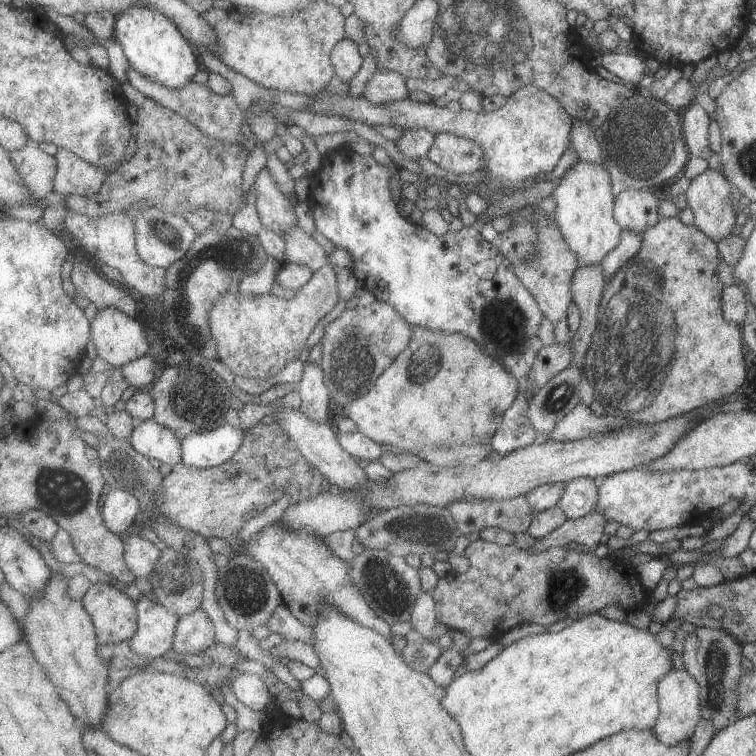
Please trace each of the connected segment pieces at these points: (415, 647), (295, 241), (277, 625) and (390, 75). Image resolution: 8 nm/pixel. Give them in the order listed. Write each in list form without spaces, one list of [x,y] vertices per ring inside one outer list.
[[[415,628],[408,638],[410,640],[403,652],[405,659],[420,672],[430,673],[432,668],[442,658],[442,648],[434,641],[427,639]]]
[[[301,227],[291,229],[285,239],[289,262],[309,266],[316,273],[331,262],[325,246],[322,246],[314,235],[304,232]]]
[[[287,604],[280,605],[267,626],[272,633],[282,634],[289,642],[302,640],[314,646],[317,643],[317,634],[314,628],[306,626]]]
[[[379,71],[366,88],[365,96],[377,105],[410,99],[411,94],[406,86],[406,81],[407,78],[400,73]]]

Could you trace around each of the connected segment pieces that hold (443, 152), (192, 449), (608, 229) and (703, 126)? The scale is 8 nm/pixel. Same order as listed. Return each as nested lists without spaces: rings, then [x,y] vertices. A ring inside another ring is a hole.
[[[450,133],[437,135],[428,157],[455,174],[472,174],[488,164],[484,149],[476,141]]]
[[[228,422],[212,432],[194,433],[183,439],[183,464],[211,469],[241,456],[247,432]]]
[[[574,163],[553,188],[556,202],[553,213],[568,246],[578,255],[579,266],[601,264],[602,259],[620,244],[623,228],[614,218],[615,195],[611,174],[598,163]]]
[[[692,101],[681,109],[680,117],[683,126],[683,139],[691,157],[708,158],[712,154],[709,141],[709,126],[711,123],[708,112],[697,102]]]

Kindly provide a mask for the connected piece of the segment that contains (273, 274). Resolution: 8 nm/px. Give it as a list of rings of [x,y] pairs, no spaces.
[[[270,257],[264,268],[256,274],[250,275],[240,282],[237,290],[244,297],[259,297],[270,294],[278,290],[277,278],[280,268],[284,267],[284,263],[277,258]]]

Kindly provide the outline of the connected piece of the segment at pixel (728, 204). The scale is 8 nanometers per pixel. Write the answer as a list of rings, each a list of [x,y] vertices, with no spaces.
[[[708,168],[692,179],[685,193],[693,210],[695,227],[719,245],[732,235],[736,226],[731,185],[724,174]]]

